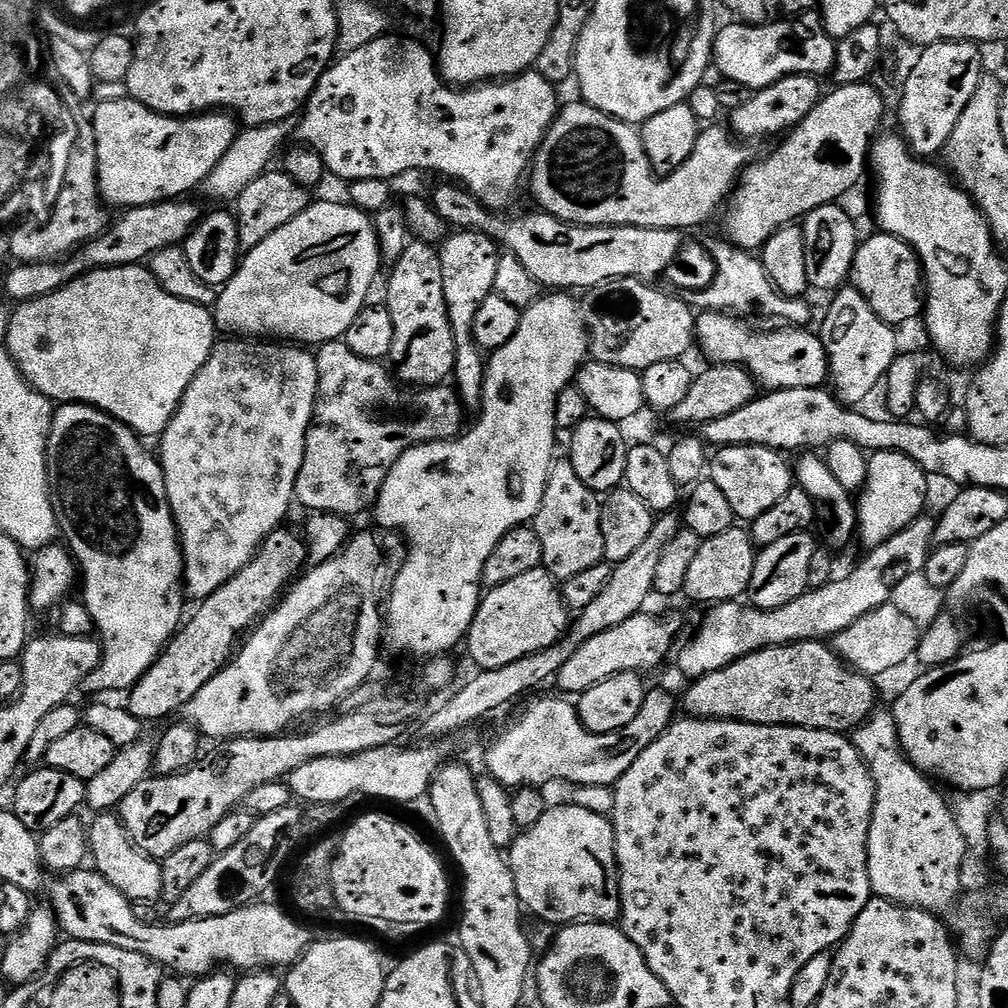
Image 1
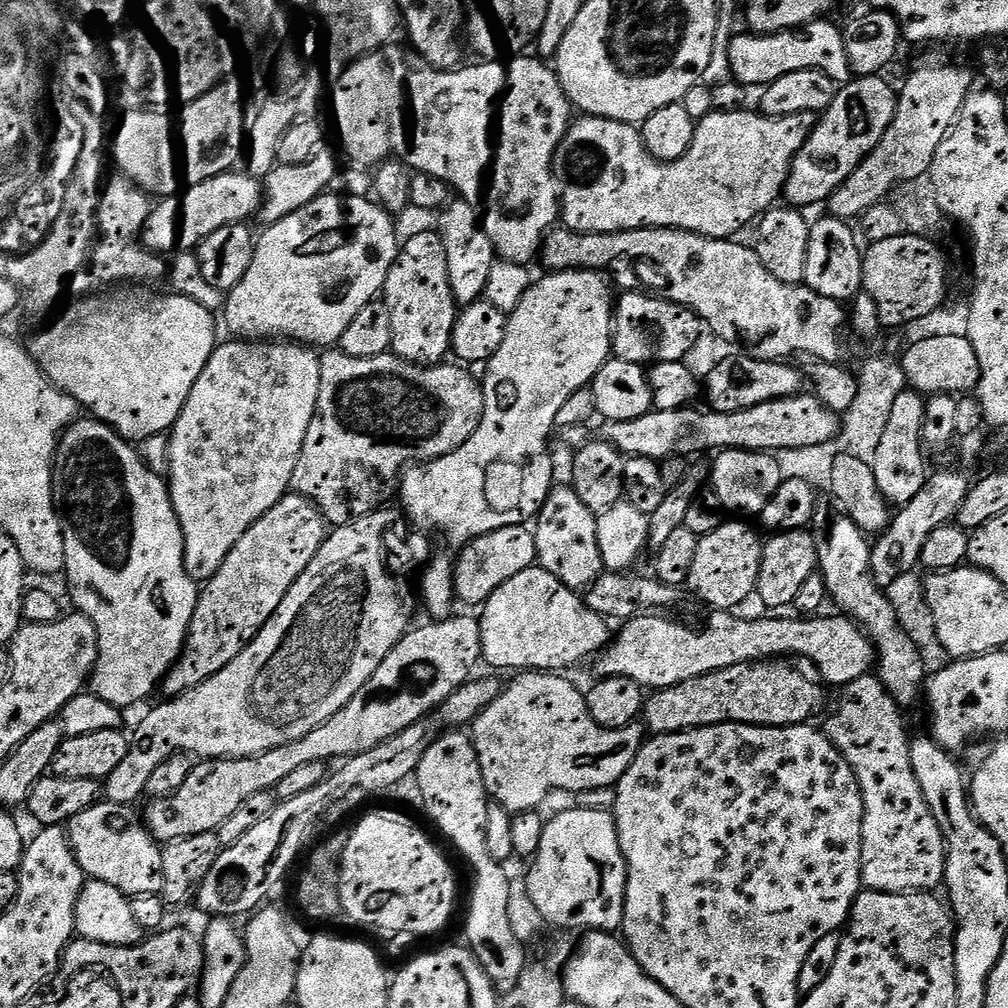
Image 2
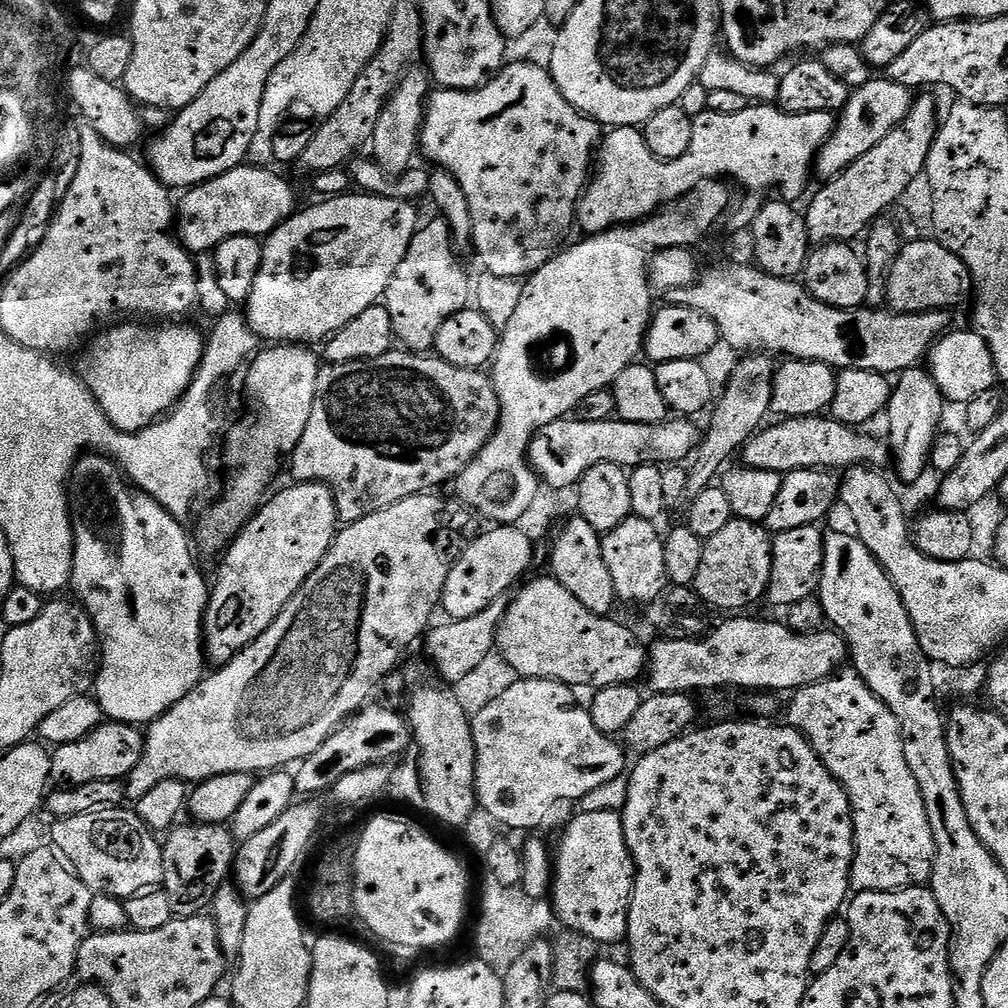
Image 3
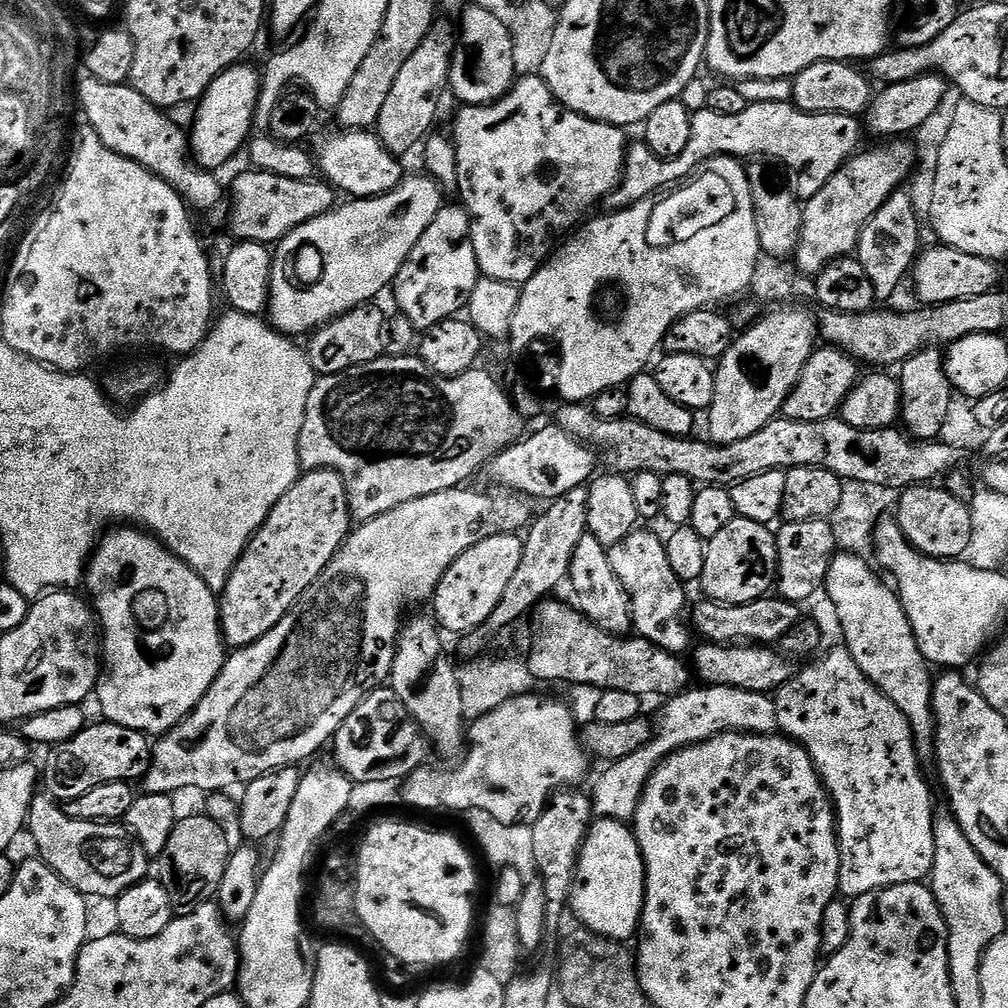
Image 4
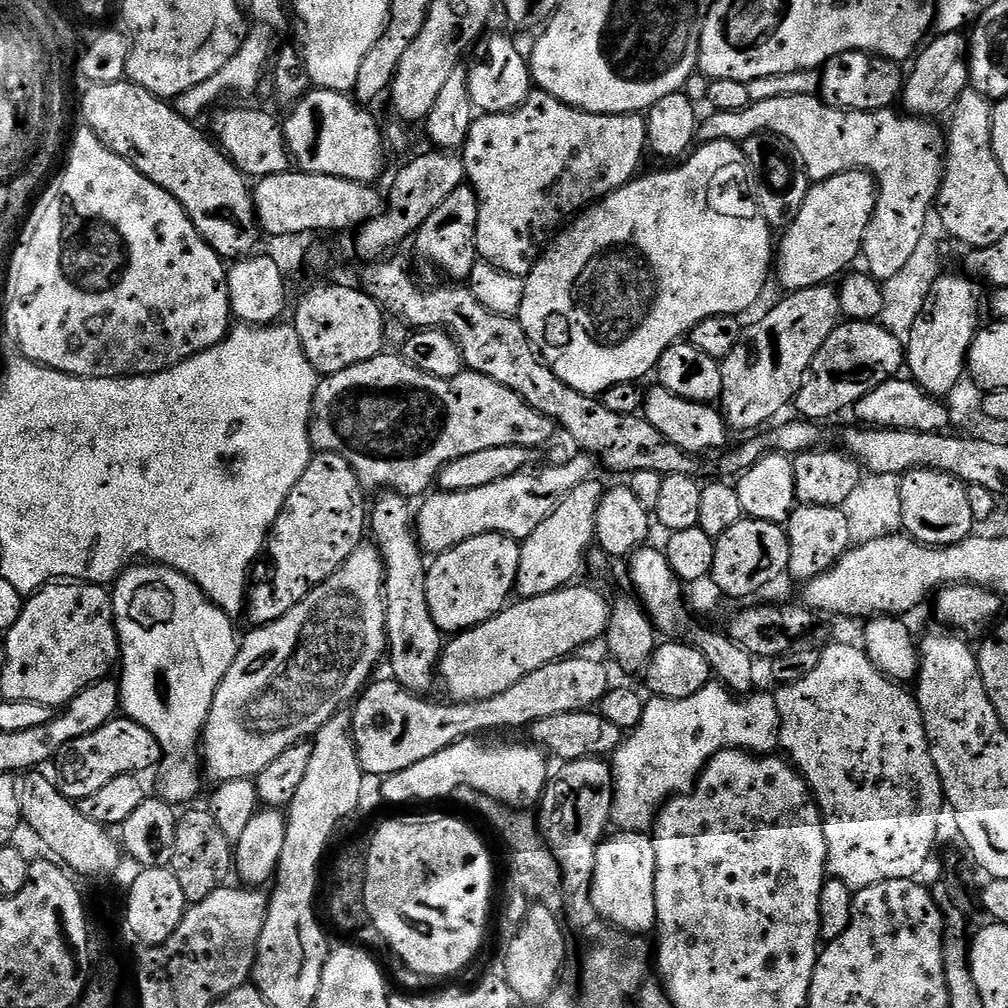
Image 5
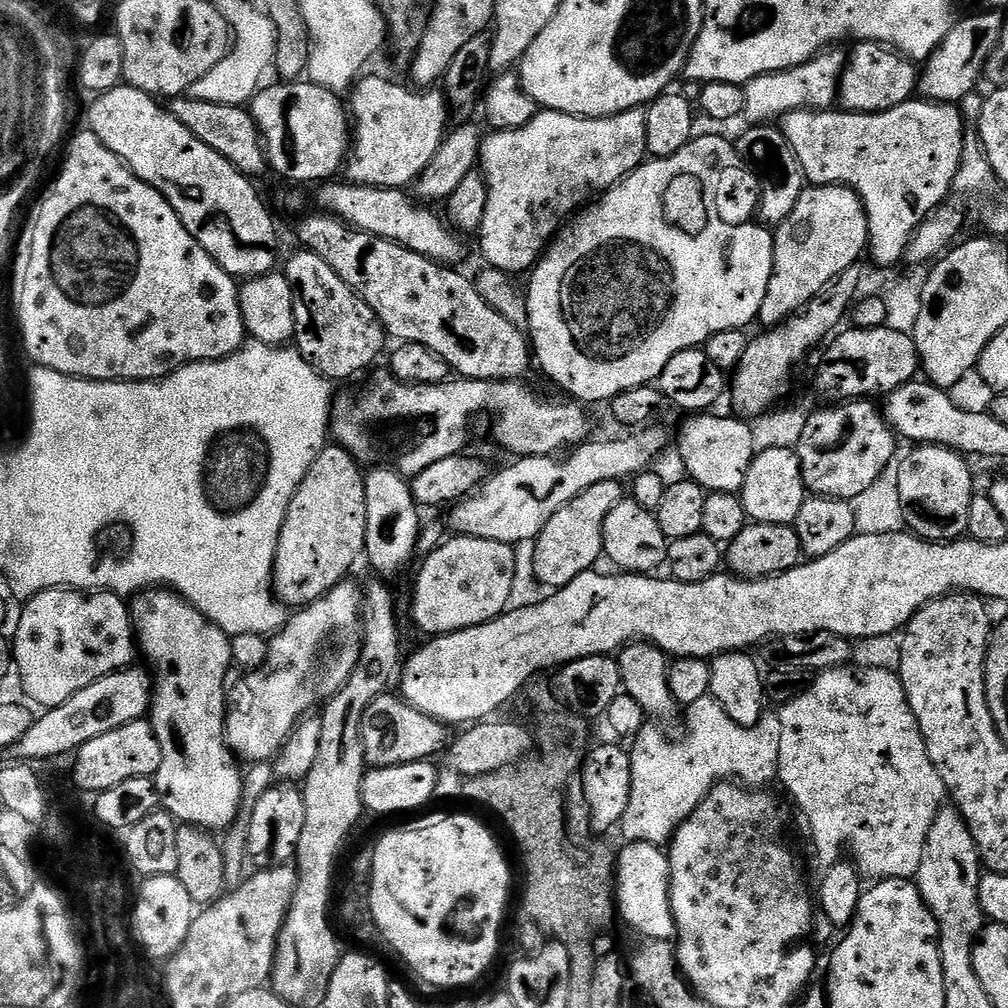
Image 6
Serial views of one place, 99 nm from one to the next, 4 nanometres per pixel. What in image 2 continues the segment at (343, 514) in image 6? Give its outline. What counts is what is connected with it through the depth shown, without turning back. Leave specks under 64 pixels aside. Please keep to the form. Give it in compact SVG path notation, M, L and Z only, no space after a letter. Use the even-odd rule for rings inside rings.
M289 494L283 496L278 506L264 514L238 540L234 550L226 556L226 562L222 562L218 574L214 574L214 578L199 589L194 618L188 627L184 650L177 658L176 665L162 681L162 692L165 692L165 697L175 698L202 686L202 682L214 678L218 670L230 666L230 662L234 662L234 658L242 654L244 647L259 634L262 626L266 626L266 622L276 613L278 606L282 606L282 598L286 598L290 586L298 582L302 570L310 566L314 554L318 554L318 550L324 545L325 535L324 515L304 496Z

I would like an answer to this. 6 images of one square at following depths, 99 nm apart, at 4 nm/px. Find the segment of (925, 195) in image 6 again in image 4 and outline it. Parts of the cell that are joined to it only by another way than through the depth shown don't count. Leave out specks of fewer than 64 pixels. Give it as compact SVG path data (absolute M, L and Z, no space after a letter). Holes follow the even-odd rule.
M783 100L749 104L746 110L742 110L742 114L714 114L707 110L697 112L692 118L690 146L686 146L678 158L659 160L647 144L629 143L620 187L607 196L606 204L609 204L609 209L619 210L647 196L655 196L661 190L690 177L704 160L712 156L767 156L780 161L785 169L793 173L801 171L797 180L795 177L794 191L797 200L807 202L814 198L814 194L818 194L818 190L822 190L826 180L834 178L834 174L846 161L861 151L860 128L862 132L862 124L857 117L846 114L810 114ZM898 190L862 230L854 256L859 260L862 270L866 270L866 278L870 278L870 286L874 286L876 295L889 294L909 279L912 265L922 248L919 244L921 225L922 220L916 217L911 198L904 190Z

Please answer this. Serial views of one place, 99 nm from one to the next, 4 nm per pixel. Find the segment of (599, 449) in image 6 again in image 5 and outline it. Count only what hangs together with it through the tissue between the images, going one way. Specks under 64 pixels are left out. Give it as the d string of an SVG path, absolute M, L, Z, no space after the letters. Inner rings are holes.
M576 454L569 464L544 468L537 476L511 476L502 478L502 482L490 482L490 486L478 486L478 490L465 492L433 491L414 516L416 538L421 549L428 554L439 554L482 534L502 534L523 542L538 530L538 526L542 526L542 522L546 522L546 518L550 518L552 511L560 505L562 498L566 498L566 494L570 494L570 490L574 490L574 486L590 479L592 464L593 457Z

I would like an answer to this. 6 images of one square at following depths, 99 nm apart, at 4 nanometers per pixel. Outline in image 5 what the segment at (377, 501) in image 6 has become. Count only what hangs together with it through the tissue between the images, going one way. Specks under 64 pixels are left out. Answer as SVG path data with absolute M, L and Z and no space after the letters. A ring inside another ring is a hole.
M385 491L384 496L376 505L370 508L370 536L376 545L376 549L380 552L380 557L384 559L384 613L386 614L386 634L388 635L388 651L386 653L387 663L392 663L391 679L397 680L404 688L410 689L411 692L417 694L428 694L432 688L432 683L437 683L438 669L440 667L440 654L444 651L446 643L445 637L440 631L440 627L430 618L430 606L426 602L426 578L428 570L426 567L426 556L420 546L420 541L416 538L416 529L414 527L414 508L411 508L409 497L401 496L398 492Z

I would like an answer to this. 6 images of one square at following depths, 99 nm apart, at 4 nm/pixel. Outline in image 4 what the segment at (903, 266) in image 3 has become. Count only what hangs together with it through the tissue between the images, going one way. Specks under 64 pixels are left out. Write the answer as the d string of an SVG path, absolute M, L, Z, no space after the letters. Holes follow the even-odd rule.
M943 246L925 247L912 265L910 285L916 293L916 299L924 306L945 304L962 298L978 298L978 294L997 291L1000 268L999 263L978 258L974 254L962 254L962 250Z

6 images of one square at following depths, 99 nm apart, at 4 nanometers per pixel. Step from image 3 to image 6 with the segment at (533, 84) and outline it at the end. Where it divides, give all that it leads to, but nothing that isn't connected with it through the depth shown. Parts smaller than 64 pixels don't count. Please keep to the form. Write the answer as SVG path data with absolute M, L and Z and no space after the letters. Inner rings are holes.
M643 107L629 108L627 112L618 112L614 116L571 116L565 112L540 110L537 111L536 116L533 117L532 120L526 122L526 124L520 128L508 128L504 131L489 131L487 135L481 139L480 151L478 153L478 168L485 182L488 183L486 214L482 218L478 229L480 252L489 260L487 263L498 271L507 274L524 271L524 273L527 273L529 270L535 268L540 257L544 255L550 241L559 233L560 229L564 227L569 217L579 213L589 201L607 192L608 189L615 186L621 178L629 176L639 164L644 163L646 157L649 155L649 150L646 146L647 117L647 111L645 111Z

